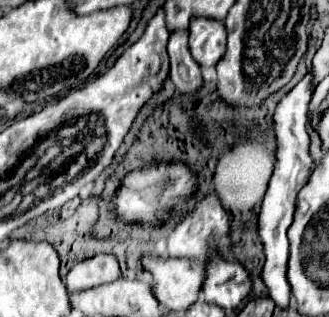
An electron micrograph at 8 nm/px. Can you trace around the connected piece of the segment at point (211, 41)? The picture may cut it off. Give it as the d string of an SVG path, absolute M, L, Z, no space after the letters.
M193 19L189 31L189 49L201 67L215 67L225 55L227 31L221 21Z

